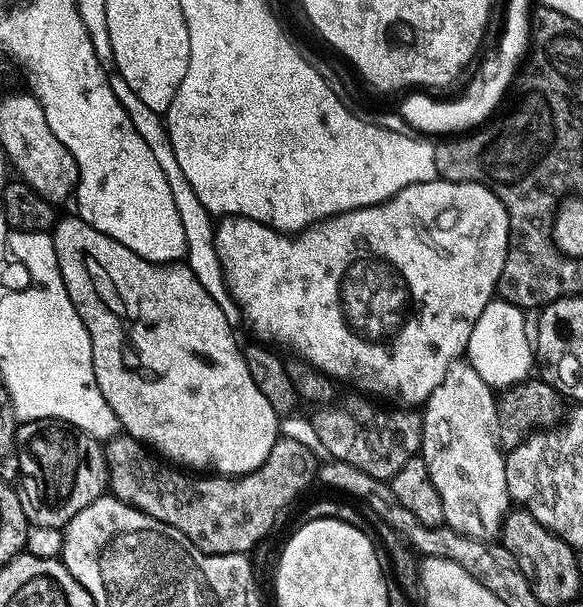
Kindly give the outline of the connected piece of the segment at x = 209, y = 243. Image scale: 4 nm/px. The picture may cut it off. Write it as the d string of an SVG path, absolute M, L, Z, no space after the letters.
M118 71L111 72L108 75L108 83L111 85L112 92L115 97L119 98L120 104L127 110L128 116L131 117L132 124L135 129L138 129L140 135L146 141L148 148L155 154L155 159L159 162L160 168L164 171L164 176L167 177L171 193L175 200L175 207L179 212L180 221L183 223L184 239L186 247L185 261L199 279L199 283L207 289L207 293L211 294L223 309L224 316L227 317L229 324L238 326L240 324L241 313L237 307L237 303L228 291L225 283L225 278L222 273L222 265L219 261L217 244L216 244L216 228L212 214L206 209L200 201L197 192L192 187L189 179L185 177L183 169L178 163L178 158L175 157L174 146L171 145L169 130L160 115L149 105L144 104L142 99L127 85L126 78Z

